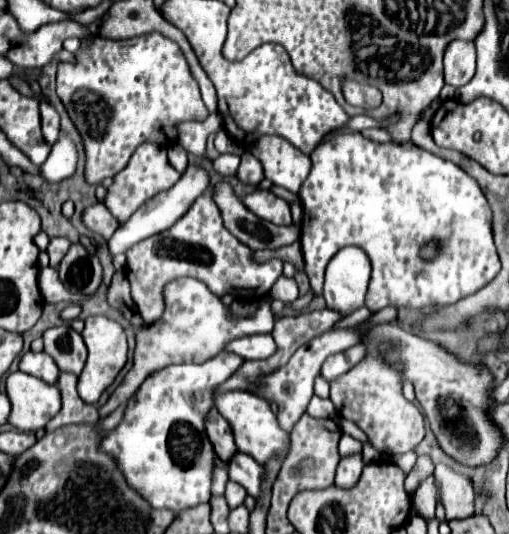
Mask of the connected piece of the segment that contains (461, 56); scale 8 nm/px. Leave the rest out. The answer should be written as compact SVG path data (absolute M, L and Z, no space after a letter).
M455 40L445 50L445 82L449 86L463 86L475 76L475 44Z

